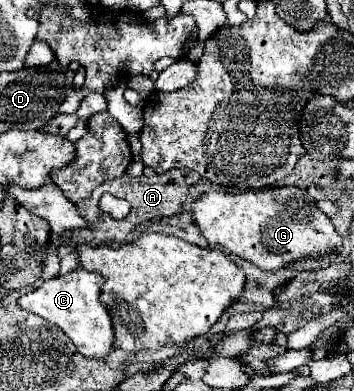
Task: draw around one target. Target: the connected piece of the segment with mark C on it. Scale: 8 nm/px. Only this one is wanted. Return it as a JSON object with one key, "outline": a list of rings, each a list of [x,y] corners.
{"outline":[[[76,268],[70,274],[46,280],[34,292],[22,294],[18,304],[24,310],[38,314],[44,320],[52,322],[54,326],[62,328],[66,336],[76,344],[80,354],[90,356],[90,358],[106,358],[114,344],[114,330],[112,330],[108,308],[100,302],[102,284],[104,284],[104,278],[100,274],[88,272],[84,268]]]}

